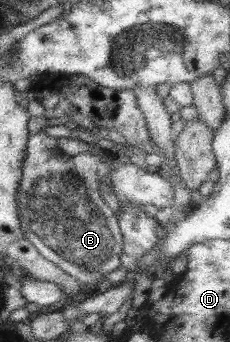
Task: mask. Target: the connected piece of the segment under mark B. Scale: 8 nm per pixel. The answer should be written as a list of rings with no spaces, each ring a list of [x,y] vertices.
[[[46,131],[29,135],[26,157],[22,166],[23,177],[16,194],[21,228],[25,238],[31,242],[39,254],[56,264],[69,276],[76,278],[81,286],[101,284],[105,282],[107,274],[121,267],[120,258],[123,254],[123,237],[118,219],[100,194],[102,181],[108,179],[112,173],[112,166],[87,151],[82,152],[79,157],[62,154],[62,158],[59,158],[56,156],[61,151],[58,147],[58,139],[53,138]]]

